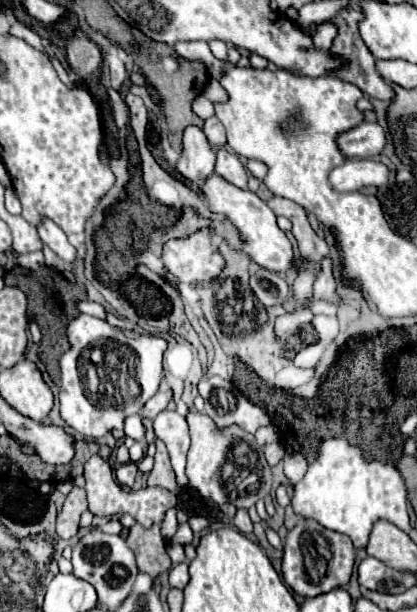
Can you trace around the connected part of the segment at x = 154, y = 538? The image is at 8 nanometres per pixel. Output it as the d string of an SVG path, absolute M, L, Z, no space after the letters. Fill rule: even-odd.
M133 525L125 541L127 541L127 547L137 557L139 571L147 573L151 579L171 569L171 559L167 555L167 543L161 537L161 527L151 527L147 531L141 525ZM159 543L161 543L161 549L159 549Z

